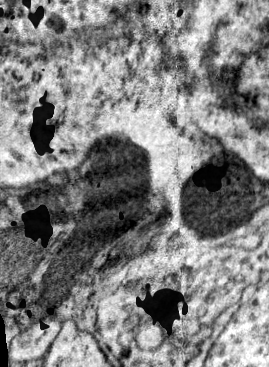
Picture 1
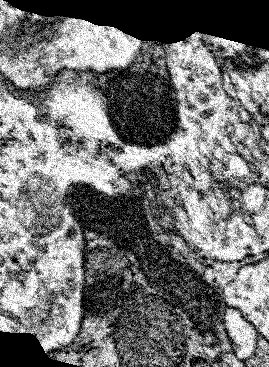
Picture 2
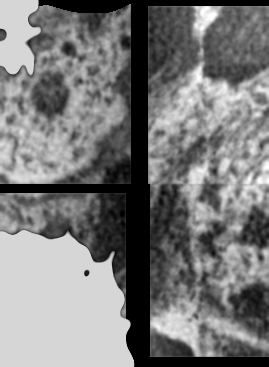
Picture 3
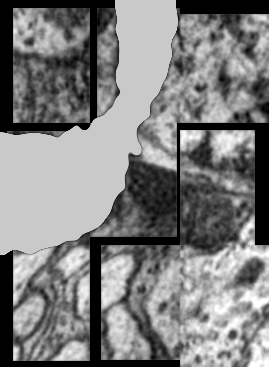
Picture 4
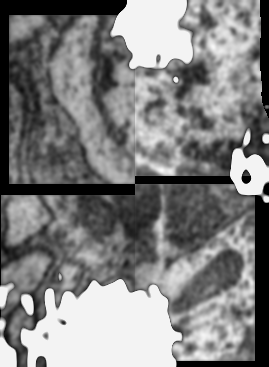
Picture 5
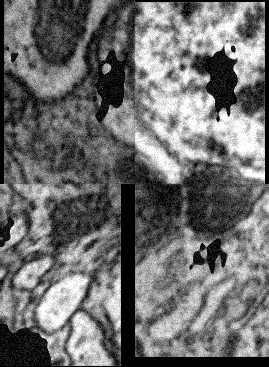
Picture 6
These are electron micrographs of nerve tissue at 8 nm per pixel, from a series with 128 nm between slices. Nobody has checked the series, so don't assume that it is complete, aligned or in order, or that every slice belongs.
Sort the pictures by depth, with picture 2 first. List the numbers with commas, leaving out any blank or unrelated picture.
2, 1, 3, 6, 4, 5

